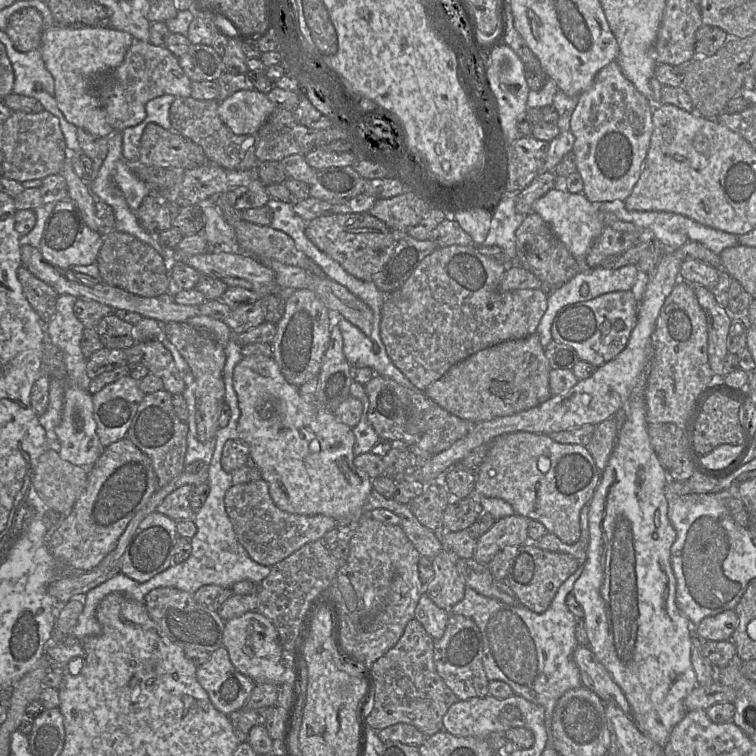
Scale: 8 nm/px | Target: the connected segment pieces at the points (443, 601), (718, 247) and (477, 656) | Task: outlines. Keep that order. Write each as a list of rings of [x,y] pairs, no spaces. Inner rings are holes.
[[[443,550],[432,559],[434,576],[425,585],[424,593],[441,609],[450,609],[460,602],[464,595],[466,584],[457,569],[459,556],[452,550]]]
[[[622,200],[603,202],[598,206],[604,212],[613,213],[620,220],[633,223],[640,230],[650,231],[654,240],[661,244],[665,250],[674,250],[688,242],[699,242],[715,254],[720,255],[725,248],[739,244],[736,235],[702,225],[680,214],[661,211],[628,211]]]
[[[450,614],[443,636],[434,642],[436,670],[459,700],[488,695],[489,680],[483,667],[483,642],[475,622],[459,614]]]

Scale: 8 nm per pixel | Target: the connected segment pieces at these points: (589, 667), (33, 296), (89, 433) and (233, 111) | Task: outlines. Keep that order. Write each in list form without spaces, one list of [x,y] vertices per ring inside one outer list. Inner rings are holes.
[[[578,646],[573,659],[579,668],[583,686],[596,693],[604,702],[613,702],[625,714],[631,715],[631,707],[623,691],[590,647]]]
[[[23,265],[18,268],[17,276],[28,302],[43,323],[48,323],[55,314],[59,294]]]
[[[65,382],[64,405],[55,433],[59,442],[58,454],[63,460],[87,470],[97,462],[105,447],[101,444],[96,432],[92,394],[87,389],[77,385],[68,385]]]
[[[239,90],[218,105],[223,123],[237,135],[254,134],[275,109],[267,94],[253,90]]]

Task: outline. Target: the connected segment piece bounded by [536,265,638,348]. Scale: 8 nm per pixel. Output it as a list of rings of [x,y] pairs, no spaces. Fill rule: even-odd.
[[[626,265],[617,269],[604,268],[601,266],[593,269],[582,269],[562,287],[548,295],[547,309],[536,331],[541,345],[545,348],[553,340],[551,334],[552,322],[562,308],[578,302],[594,299],[602,294],[631,290],[637,280],[638,268],[635,265]]]

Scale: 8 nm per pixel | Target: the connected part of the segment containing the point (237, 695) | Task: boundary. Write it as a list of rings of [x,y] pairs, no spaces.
[[[223,646],[197,667],[196,676],[213,706],[227,716],[245,707],[255,686],[251,679],[236,670]]]

